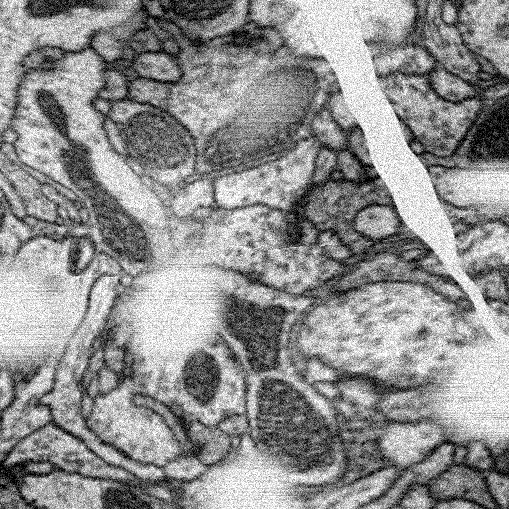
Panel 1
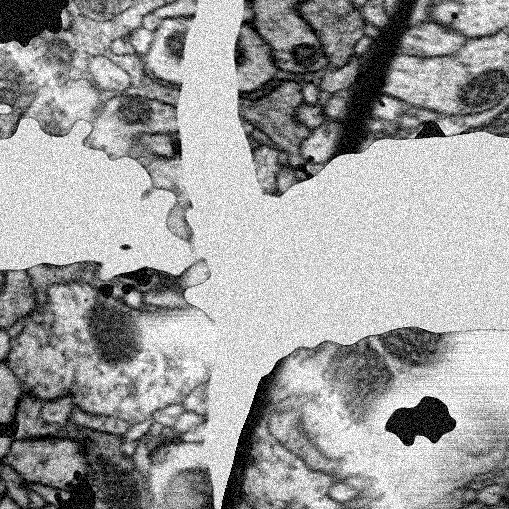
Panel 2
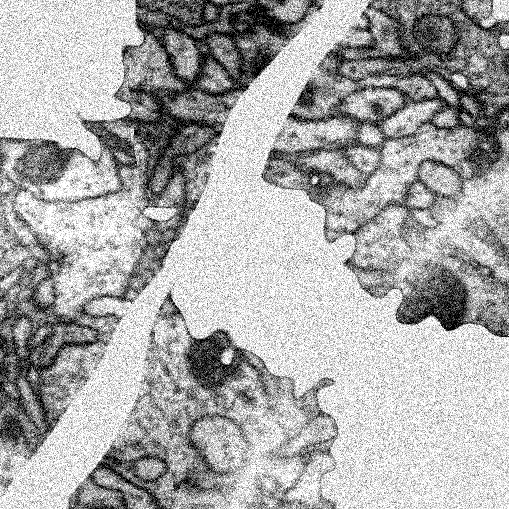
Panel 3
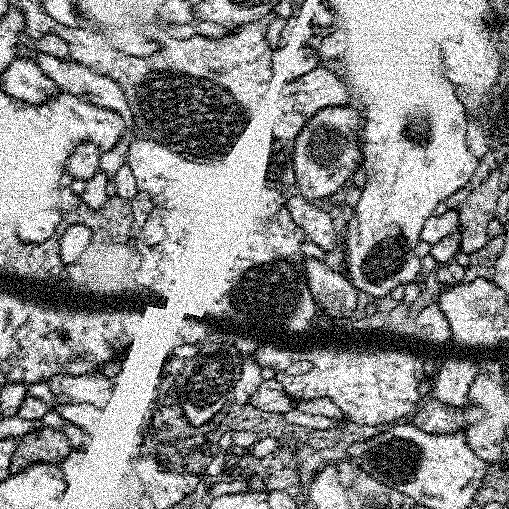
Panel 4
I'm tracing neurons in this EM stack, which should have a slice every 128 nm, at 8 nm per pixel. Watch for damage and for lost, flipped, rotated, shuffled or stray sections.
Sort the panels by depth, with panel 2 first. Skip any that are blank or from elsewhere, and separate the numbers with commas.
2, 3, 4, 1

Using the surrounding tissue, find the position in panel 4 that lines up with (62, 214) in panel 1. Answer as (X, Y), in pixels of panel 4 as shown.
(455, 239)

